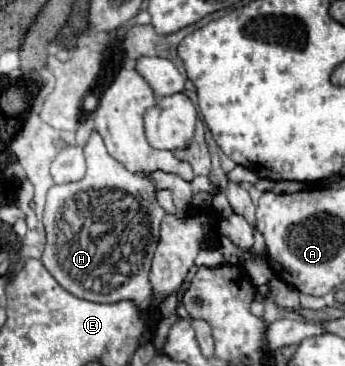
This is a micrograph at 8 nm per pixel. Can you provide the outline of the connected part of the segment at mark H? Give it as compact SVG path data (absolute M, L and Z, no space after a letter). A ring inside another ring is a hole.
M92 132L86 146L86 176L78 182L52 186L44 208L46 246L42 264L56 278L56 282L70 294L98 302L114 304L122 300L134 302L136 308L152 308L154 292L148 280L154 250L158 246L158 228L166 212L156 200L156 190L174 192L176 216L184 218L190 210L194 192L222 192L208 176L196 176L192 182L166 172L152 172L150 176L128 172L114 160L98 132Z

